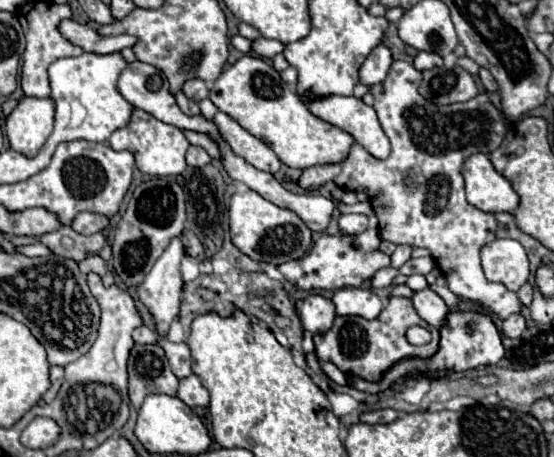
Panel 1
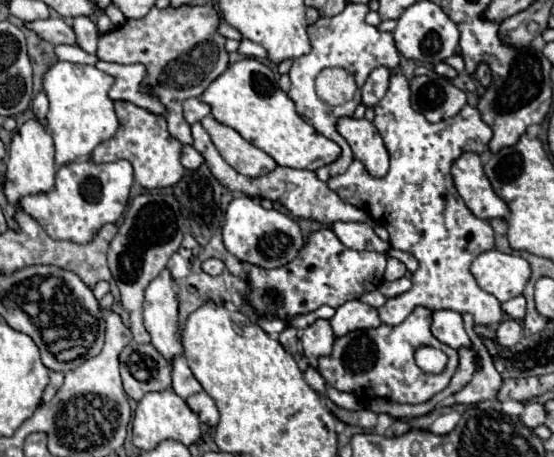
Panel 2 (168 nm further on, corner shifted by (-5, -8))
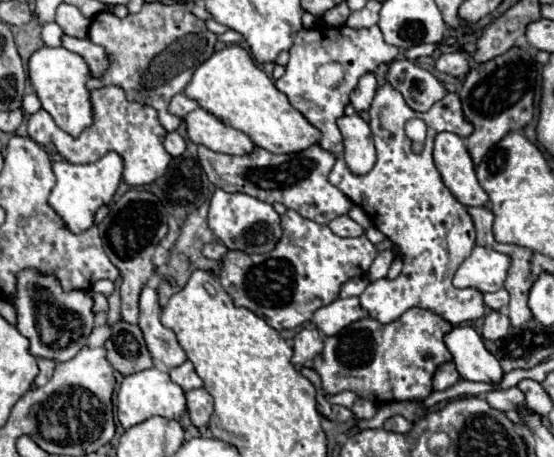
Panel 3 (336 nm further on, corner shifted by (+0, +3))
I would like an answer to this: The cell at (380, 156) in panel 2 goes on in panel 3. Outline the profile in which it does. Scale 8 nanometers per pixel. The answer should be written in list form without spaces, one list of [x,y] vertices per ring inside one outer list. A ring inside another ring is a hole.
[[[358,114],[338,118],[344,136],[344,160],[354,174],[366,174],[376,164],[376,148],[370,126]]]

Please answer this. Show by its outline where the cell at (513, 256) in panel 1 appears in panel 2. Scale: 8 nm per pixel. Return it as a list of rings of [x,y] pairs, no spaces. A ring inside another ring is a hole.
[[[487,251],[479,255],[471,263],[471,275],[475,277],[477,285],[495,295],[501,303],[521,295],[531,269],[529,263],[519,255],[507,255],[501,251]]]

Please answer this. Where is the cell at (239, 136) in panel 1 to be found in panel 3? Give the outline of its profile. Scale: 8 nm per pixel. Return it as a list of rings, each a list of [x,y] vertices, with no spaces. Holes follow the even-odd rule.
[[[202,108],[190,112],[184,118],[184,122],[188,128],[188,138],[194,144],[204,144],[214,152],[244,156],[256,148],[254,142],[244,132],[222,124],[216,116]]]

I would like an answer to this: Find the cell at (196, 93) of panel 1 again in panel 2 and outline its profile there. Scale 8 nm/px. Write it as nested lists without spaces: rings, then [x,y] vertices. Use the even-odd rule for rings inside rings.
[[[187,99],[183,103],[183,117],[189,125],[201,121],[205,115],[209,115],[211,107],[207,107],[207,103],[203,103],[201,99]]]

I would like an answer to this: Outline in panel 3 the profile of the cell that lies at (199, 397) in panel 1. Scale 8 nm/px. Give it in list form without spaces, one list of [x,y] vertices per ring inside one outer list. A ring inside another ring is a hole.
[[[196,388],[186,392],[186,400],[188,400],[188,414],[194,426],[206,426],[214,412],[212,396],[204,388]]]

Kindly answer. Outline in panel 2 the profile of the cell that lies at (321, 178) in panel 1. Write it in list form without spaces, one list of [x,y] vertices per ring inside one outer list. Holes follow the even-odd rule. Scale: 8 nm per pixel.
[[[349,3],[345,7],[343,13],[331,17],[331,19],[323,19],[319,17],[309,29],[307,29],[307,35],[309,35],[309,41],[311,41],[311,51],[307,55],[301,55],[293,61],[293,67],[289,71],[289,77],[291,77],[291,89],[289,89],[289,97],[291,101],[295,103],[297,107],[297,113],[309,123],[313,125],[321,135],[325,135],[327,139],[335,141],[339,147],[341,147],[341,155],[337,161],[317,169],[317,175],[319,179],[327,181],[329,177],[333,175],[341,175],[343,171],[347,171],[347,167],[351,165],[353,161],[353,153],[351,153],[351,147],[349,143],[337,133],[337,121],[341,117],[351,117],[355,107],[361,103],[361,93],[357,91],[355,97],[351,101],[347,101],[345,105],[339,105],[339,107],[333,107],[333,105],[327,105],[325,101],[321,101],[317,95],[315,95],[315,77],[319,75],[321,69],[325,67],[343,67],[347,69],[355,81],[357,81],[357,87],[361,89],[363,83],[367,81],[369,73],[377,67],[387,67],[387,69],[395,69],[399,65],[399,51],[395,47],[395,41],[391,39],[391,33],[383,33],[379,31],[377,27],[371,27],[369,23],[365,23],[365,15],[367,15],[369,7],[367,5],[361,5],[361,3]]]

